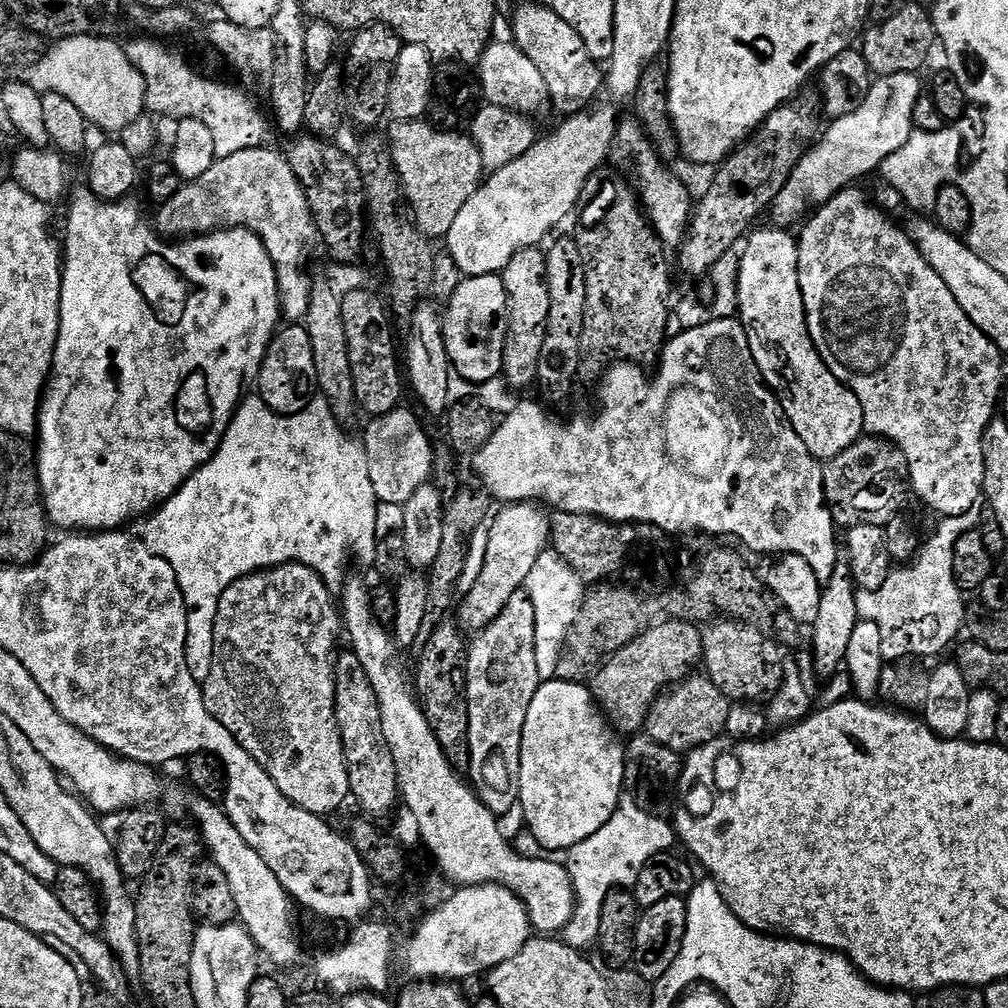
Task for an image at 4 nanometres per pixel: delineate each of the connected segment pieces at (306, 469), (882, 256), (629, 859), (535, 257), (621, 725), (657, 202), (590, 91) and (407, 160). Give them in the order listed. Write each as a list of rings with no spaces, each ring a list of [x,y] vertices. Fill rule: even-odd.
[[[248,394],[241,399],[240,406],[233,416],[230,426],[226,430],[224,440],[210,462],[206,462],[191,478],[180,487],[166,503],[160,505],[155,512],[147,517],[148,525],[144,528],[142,539],[144,545],[158,558],[170,562],[174,574],[178,578],[178,586],[184,595],[184,601],[188,607],[188,633],[186,634],[186,666],[190,666],[190,674],[198,681],[206,681],[210,678],[210,666],[214,666],[214,622],[218,614],[218,602],[222,594],[234,582],[238,582],[243,576],[249,576],[255,572],[263,572],[266,568],[276,568],[280,564],[304,564],[313,568],[322,577],[324,584],[334,594],[339,593],[346,583],[344,571],[348,568],[348,555],[357,552],[364,562],[371,562],[376,549],[375,536],[375,512],[378,503],[374,494],[374,482],[370,482],[370,466],[368,455],[363,443],[343,432],[341,421],[332,413],[328,401],[323,398],[314,398],[307,406],[293,416],[282,416],[273,412],[259,395]]]
[[[849,186],[836,196],[831,196],[819,205],[807,217],[805,226],[798,232],[798,286],[802,290],[802,302],[806,310],[808,333],[822,358],[822,362],[838,378],[838,382],[846,385],[858,398],[864,415],[864,432],[869,436],[883,438],[906,458],[908,463],[907,483],[916,491],[916,496],[928,508],[937,512],[937,517],[961,516],[977,507],[984,487],[984,463],[982,462],[982,434],[986,426],[997,415],[996,403],[1000,400],[1000,387],[1004,384],[1004,368],[1000,365],[1002,353],[989,336],[982,334],[974,322],[958,306],[954,294],[938,278],[938,274],[926,262],[924,255],[918,251],[907,235],[904,236],[888,220],[879,216],[881,213],[875,207],[871,208],[862,197],[856,193],[855,187]]]
[[[631,798],[621,799],[610,822],[606,822],[598,834],[590,834],[590,838],[567,849],[566,867],[574,886],[576,912],[562,933],[565,944],[581,950],[593,947],[598,938],[598,918],[602,902],[606,902],[606,894],[635,889],[646,862],[663,852],[672,852],[677,847],[675,827],[656,814],[655,811],[641,808]]]
[[[539,247],[527,248],[504,268],[504,289],[508,299],[508,333],[504,347],[502,380],[512,388],[528,388],[536,384],[538,357],[542,342],[546,342],[546,322],[550,318],[550,290],[546,278],[545,253]]]
[[[665,619],[659,624],[653,624],[645,632],[641,632],[634,642],[630,642],[622,650],[615,652],[602,667],[596,671],[596,675],[590,681],[590,691],[593,700],[596,701],[603,717],[612,725],[617,733],[636,734],[644,727],[648,719],[648,712],[657,696],[669,686],[687,680],[693,675],[692,668],[701,663],[704,655],[704,642],[702,632],[695,623],[686,620]]]
[[[634,118],[628,120],[621,119],[616,126],[616,138],[612,142],[611,155],[617,156],[620,160],[632,160],[632,176],[637,197],[644,209],[644,215],[648,218],[656,232],[656,237],[664,244],[665,249],[676,250],[683,244],[685,236],[688,234],[688,222],[692,218],[694,211],[694,196],[688,193],[688,188],[671,172],[669,165],[661,160],[656,152],[652,151],[652,144],[648,141],[648,136],[642,130],[642,126]]]
[[[543,3],[520,4],[513,10],[512,36],[516,47],[520,48],[522,54],[526,54],[526,58],[530,58],[530,62],[534,62],[534,66],[538,66],[542,73],[551,107],[564,112],[565,117],[584,111],[605,87],[605,73],[586,50],[586,42],[582,42],[578,30],[558,18],[554,10],[545,8]]]
[[[423,119],[396,122],[391,126],[392,165],[415,223],[429,238],[447,237],[450,226],[454,226],[454,218],[458,218],[458,210],[474,198],[486,179],[486,169],[475,142],[471,135],[433,128]]]

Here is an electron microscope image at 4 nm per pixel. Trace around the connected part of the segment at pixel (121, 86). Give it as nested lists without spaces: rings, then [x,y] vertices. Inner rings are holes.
[[[103,35],[75,36],[57,40],[43,58],[27,69],[26,82],[35,92],[60,94],[84,115],[93,128],[118,134],[130,122],[145,115],[146,84],[140,71],[130,62],[123,47]]]

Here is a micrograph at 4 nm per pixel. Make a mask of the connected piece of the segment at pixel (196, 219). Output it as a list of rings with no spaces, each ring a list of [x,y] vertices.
[[[269,146],[238,150],[238,154],[221,156],[202,174],[202,178],[181,183],[178,194],[170,202],[155,209],[154,227],[165,238],[191,238],[206,236],[209,232],[229,228],[249,228],[267,246],[276,267],[276,277],[280,287],[280,314],[285,321],[300,322],[307,317],[313,281],[303,272],[302,258],[306,245],[314,242],[317,230],[311,211],[308,209],[306,194],[299,178],[288,165],[284,154],[276,153]]]

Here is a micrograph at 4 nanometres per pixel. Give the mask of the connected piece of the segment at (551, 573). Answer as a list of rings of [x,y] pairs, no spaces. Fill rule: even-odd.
[[[545,550],[534,570],[530,570],[526,591],[530,602],[534,602],[534,622],[536,623],[536,653],[538,654],[538,674],[541,681],[555,680],[558,658],[564,649],[566,634],[574,622],[584,601],[586,585],[565,560],[556,552]]]

